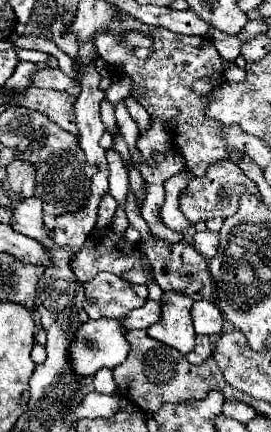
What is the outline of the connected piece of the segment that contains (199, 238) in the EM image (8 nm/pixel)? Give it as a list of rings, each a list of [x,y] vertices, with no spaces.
[[[204,230],[204,232],[196,232],[194,234],[194,248],[208,258],[214,258],[216,248],[220,244],[220,234],[212,232],[212,230]]]

